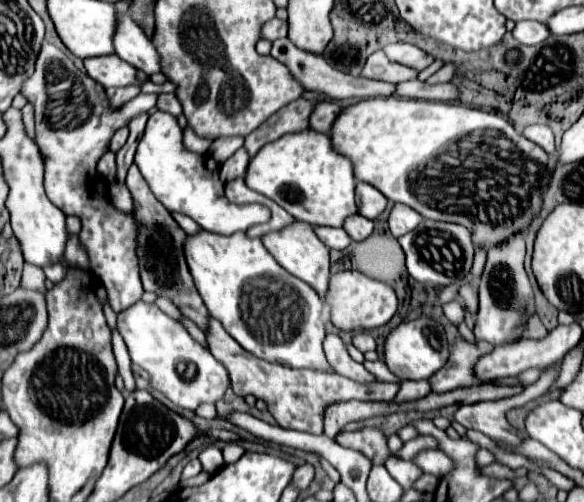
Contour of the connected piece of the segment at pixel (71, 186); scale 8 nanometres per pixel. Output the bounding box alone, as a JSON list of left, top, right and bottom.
[21,42,157,312]

